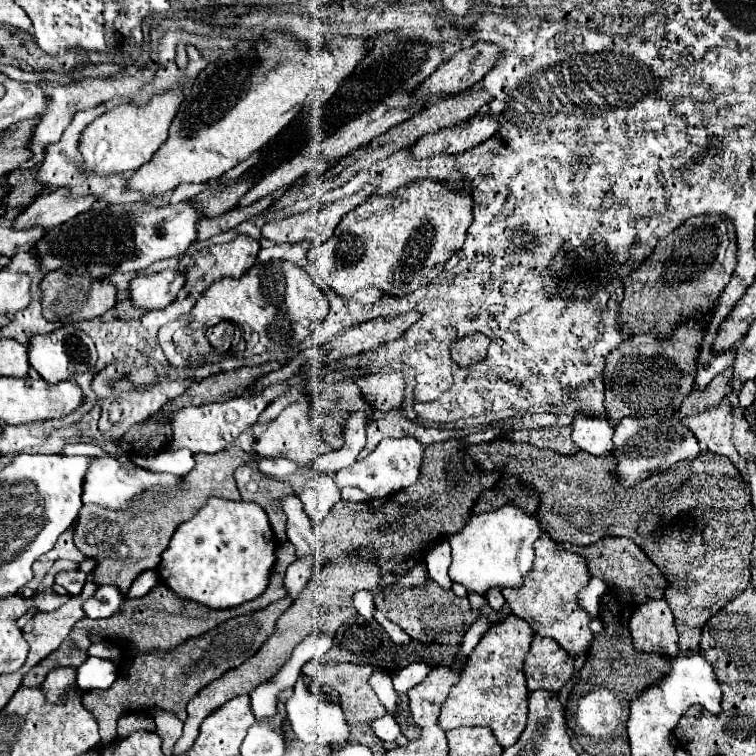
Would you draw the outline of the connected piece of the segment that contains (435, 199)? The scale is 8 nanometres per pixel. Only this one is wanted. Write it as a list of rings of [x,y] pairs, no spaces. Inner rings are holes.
[[[430,177],[418,179],[390,195],[374,195],[346,213],[336,233],[328,241],[314,245],[308,259],[318,275],[342,297],[350,297],[368,285],[402,297],[438,277],[444,263],[464,245],[472,221],[468,179],[462,179],[462,191]]]

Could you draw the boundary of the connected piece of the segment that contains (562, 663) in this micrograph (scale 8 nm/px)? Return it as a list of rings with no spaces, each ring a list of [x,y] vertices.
[[[534,637],[524,663],[528,689],[548,689],[558,693],[574,677],[574,657],[566,653],[554,639]]]

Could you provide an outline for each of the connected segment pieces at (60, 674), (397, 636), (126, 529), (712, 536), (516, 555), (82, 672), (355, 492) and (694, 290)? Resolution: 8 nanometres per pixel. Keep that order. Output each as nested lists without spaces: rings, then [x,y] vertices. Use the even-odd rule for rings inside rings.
[[[60,667],[54,669],[46,675],[46,681],[42,683],[42,691],[46,693],[46,699],[50,703],[60,703],[66,701],[66,693],[68,689],[76,687],[76,669],[74,667]]]
[[[378,609],[374,611],[374,619],[384,627],[384,631],[390,635],[390,639],[392,639],[394,643],[398,643],[398,645],[406,645],[406,643],[410,643],[410,637],[408,637],[396,623],[392,623],[390,619],[386,619]]]
[[[228,447],[218,453],[194,455],[194,469],[182,477],[180,487],[166,489],[146,489],[142,497],[130,503],[130,509],[102,509],[100,505],[84,505],[78,513],[74,529],[76,549],[92,559],[96,565],[92,569],[96,585],[116,585],[126,593],[132,581],[146,569],[154,569],[160,563],[162,551],[178,525],[192,519],[198,509],[206,505],[210,497],[222,497],[230,501],[240,501],[240,493],[234,481],[234,467],[250,461],[260,461],[258,455],[248,455],[238,447]]]
[[[520,443],[498,463],[494,463],[492,455],[488,453],[484,459],[480,459],[480,467],[486,471],[500,467],[502,477],[518,477],[528,487],[532,487],[530,481],[540,483],[540,507],[536,515],[554,541],[592,545],[604,537],[632,539],[658,565],[658,569],[666,573],[664,577],[668,577],[664,599],[674,613],[680,637],[678,645],[682,651],[698,649],[704,623],[750,585],[754,509],[750,501],[750,487],[728,457],[702,451],[690,461],[690,465],[676,463],[670,471],[654,473],[634,487],[624,487],[616,481],[612,453],[602,457],[590,455],[586,451],[578,451],[576,455],[560,455],[552,449],[530,449],[530,443]]]
[[[504,505],[496,511],[474,513],[466,525],[448,537],[452,549],[450,579],[464,585],[468,591],[484,595],[490,587],[518,587],[530,573],[534,563],[534,541],[540,537],[540,523],[536,515],[526,513],[518,505]]]
[[[88,657],[86,663],[78,667],[78,687],[82,691],[90,689],[106,689],[116,679],[116,667],[108,659]]]
[[[344,487],[340,493],[342,493],[344,501],[352,501],[352,503],[366,503],[366,501],[370,501],[370,497],[364,491],[356,489],[356,487]]]
[[[718,215],[690,217],[668,237],[658,241],[652,255],[646,261],[642,261],[642,265],[636,271],[630,271],[630,275],[624,277],[624,299],[620,303],[620,321],[630,327],[630,335],[648,331],[658,335],[670,335],[670,331],[674,331],[674,327],[678,327],[682,319],[698,313],[700,309],[710,309],[714,301],[718,301],[722,289],[728,285],[736,269],[736,261],[738,261],[736,233],[730,217],[718,217]]]

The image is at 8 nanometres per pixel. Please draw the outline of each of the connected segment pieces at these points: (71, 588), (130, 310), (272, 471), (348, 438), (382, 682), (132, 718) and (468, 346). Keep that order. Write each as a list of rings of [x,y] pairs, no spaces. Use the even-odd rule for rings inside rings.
[[[76,569],[76,571],[60,571],[54,575],[54,583],[62,585],[70,595],[78,595],[86,583],[86,573]]]
[[[126,297],[116,307],[112,307],[102,319],[104,321],[110,321],[110,319],[124,319],[124,321],[128,321],[128,319],[140,319],[142,315],[144,315],[144,309],[138,309],[138,307],[130,305],[130,299]]]
[[[276,458],[276,459],[262,459],[260,461],[260,471],[264,475],[270,475],[277,478],[282,478],[290,473],[294,473],[298,467],[286,458]]]
[[[354,411],[350,413],[346,425],[344,425],[344,447],[340,451],[336,451],[336,461],[338,463],[332,463],[334,467],[348,467],[356,461],[358,453],[364,449],[366,445],[366,413],[364,411]]]
[[[378,671],[370,675],[370,687],[374,689],[374,693],[378,695],[378,699],[384,703],[388,713],[396,713],[396,701],[398,701],[398,693],[392,687],[392,679],[388,673]]]
[[[124,713],[118,719],[118,737],[128,737],[134,731],[154,731],[152,717],[138,717],[136,713]]]
[[[480,333],[466,335],[450,345],[450,355],[458,365],[470,365],[476,361],[482,361],[486,357],[486,349],[490,345],[490,339]]]

